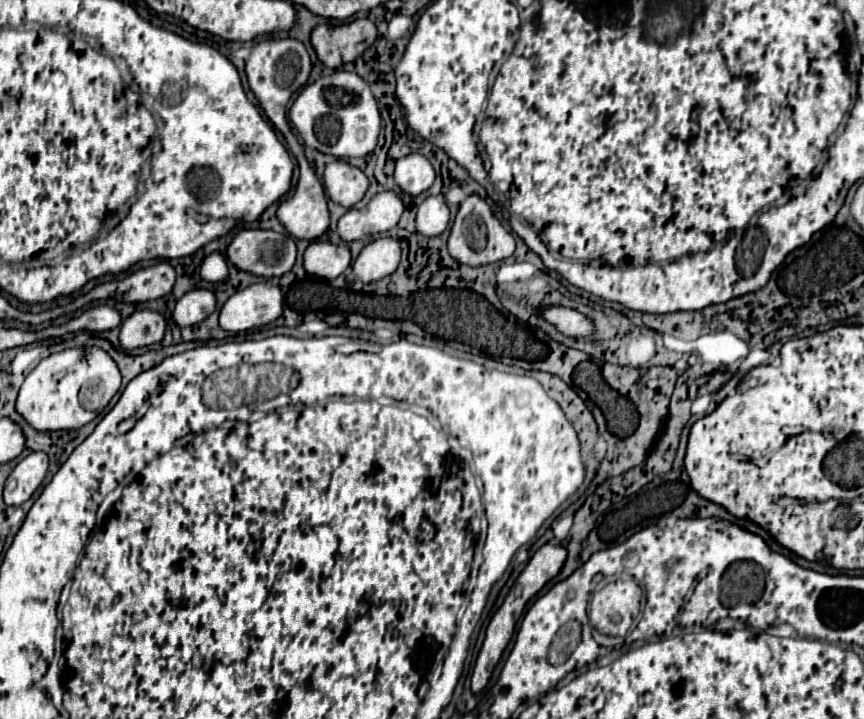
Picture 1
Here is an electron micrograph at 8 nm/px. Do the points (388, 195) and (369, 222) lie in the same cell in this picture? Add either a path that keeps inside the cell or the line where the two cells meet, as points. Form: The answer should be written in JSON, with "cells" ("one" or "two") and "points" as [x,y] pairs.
{"cells":"one","points":[[379,209]]}

